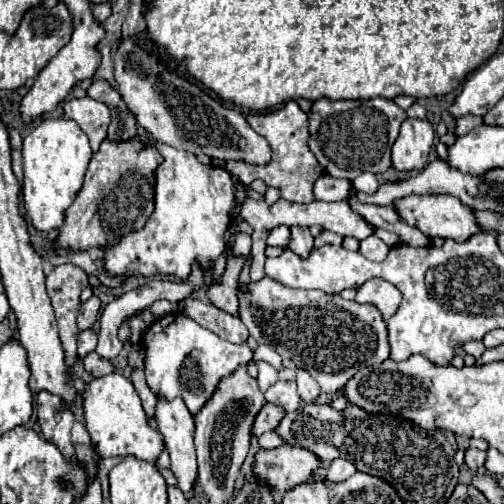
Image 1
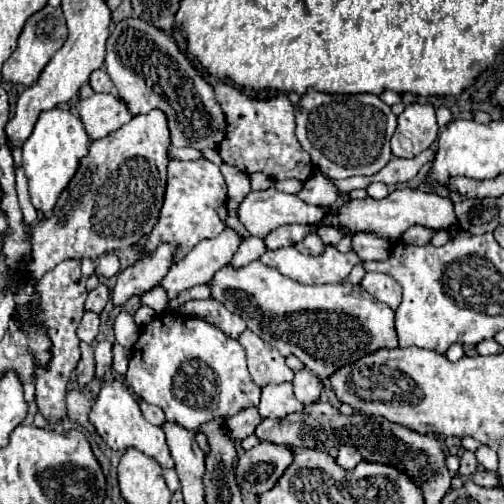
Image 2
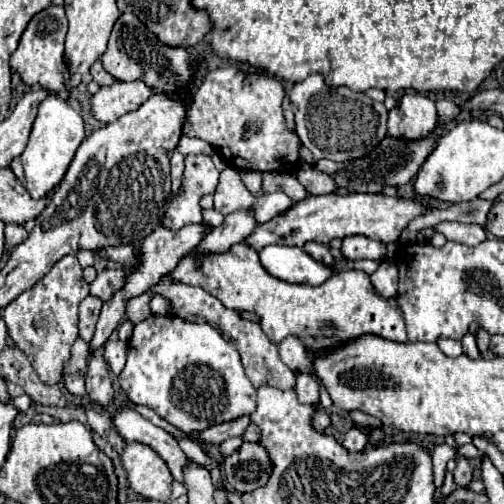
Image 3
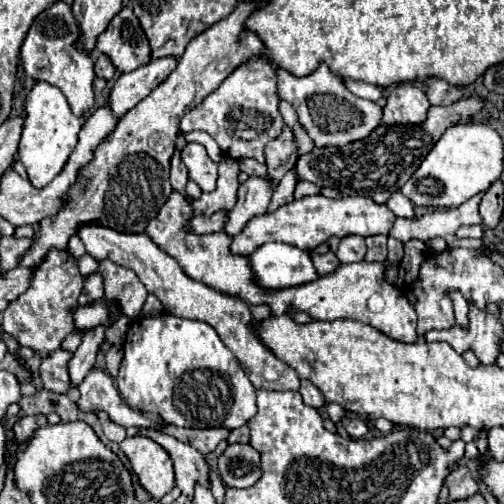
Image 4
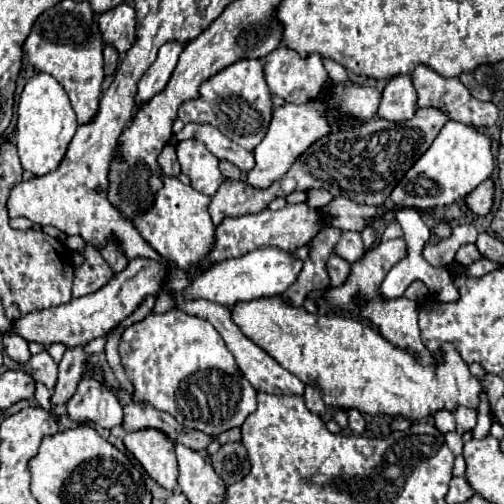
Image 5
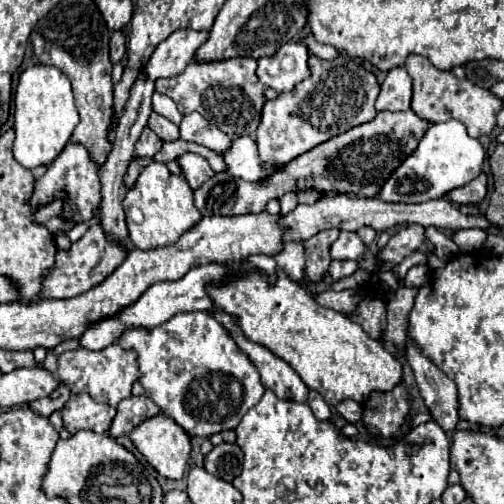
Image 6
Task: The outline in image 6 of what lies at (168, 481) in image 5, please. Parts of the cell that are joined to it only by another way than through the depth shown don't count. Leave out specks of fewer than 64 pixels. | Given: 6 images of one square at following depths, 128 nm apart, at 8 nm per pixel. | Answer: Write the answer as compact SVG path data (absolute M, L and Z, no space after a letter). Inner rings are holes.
M160 414L154 416L152 420L142 422L130 432L132 444L138 448L138 452L146 458L146 462L164 478L168 480L182 480L190 456L190 436L186 434L184 428L180 428L172 418Z

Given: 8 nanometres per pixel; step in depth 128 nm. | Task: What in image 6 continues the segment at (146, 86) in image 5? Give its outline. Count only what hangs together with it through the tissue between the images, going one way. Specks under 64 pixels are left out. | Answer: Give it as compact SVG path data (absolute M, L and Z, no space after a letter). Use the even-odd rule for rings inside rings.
M180 30L170 34L164 42L158 44L154 54L148 60L146 76L156 82L160 78L172 78L184 72L184 68L192 62L198 46L208 38L208 32L196 30Z

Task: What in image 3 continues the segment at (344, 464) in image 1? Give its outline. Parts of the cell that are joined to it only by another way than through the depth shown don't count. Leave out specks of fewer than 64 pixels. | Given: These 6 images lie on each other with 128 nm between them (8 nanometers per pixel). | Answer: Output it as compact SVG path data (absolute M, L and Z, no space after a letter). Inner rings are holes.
M352 428L352 430L346 434L344 442L342 442L342 446L344 446L348 452L362 452L362 450L366 448L366 444L368 444L368 438L366 438L358 428Z

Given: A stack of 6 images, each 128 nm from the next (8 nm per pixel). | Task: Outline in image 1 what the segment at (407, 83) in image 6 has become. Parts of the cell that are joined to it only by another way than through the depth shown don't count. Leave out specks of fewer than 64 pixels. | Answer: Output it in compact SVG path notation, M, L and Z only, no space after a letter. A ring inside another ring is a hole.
M406 118L392 146L392 168L400 172L422 170L434 148L434 130L428 120Z

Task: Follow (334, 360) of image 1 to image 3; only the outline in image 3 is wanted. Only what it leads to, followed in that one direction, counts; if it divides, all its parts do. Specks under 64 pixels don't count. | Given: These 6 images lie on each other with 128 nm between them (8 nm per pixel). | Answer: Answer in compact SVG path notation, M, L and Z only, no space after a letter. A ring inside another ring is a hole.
M236 244L236 248L230 248L224 254L206 256L200 270L196 270L192 258L186 256L170 276L174 282L204 288L230 310L246 310L256 314L260 318L264 334L274 344L280 344L288 336L300 338L304 348L312 356L330 352L364 334L374 334L394 342L406 342L404 320L398 312L396 300L380 298L372 288L368 274L360 270L338 272L322 286L290 284L266 272L256 250L244 244Z

